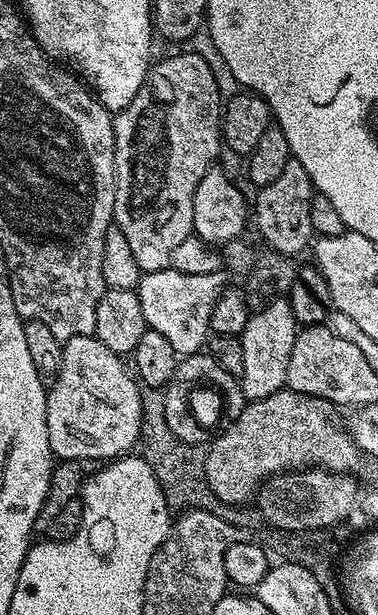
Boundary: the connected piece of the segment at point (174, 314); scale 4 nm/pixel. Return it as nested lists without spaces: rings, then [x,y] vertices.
[[[170,267],[156,272],[144,272],[139,277],[139,301],[150,331],[162,334],[182,358],[204,351],[211,332],[213,306],[225,291],[222,271],[205,274],[185,274]]]

